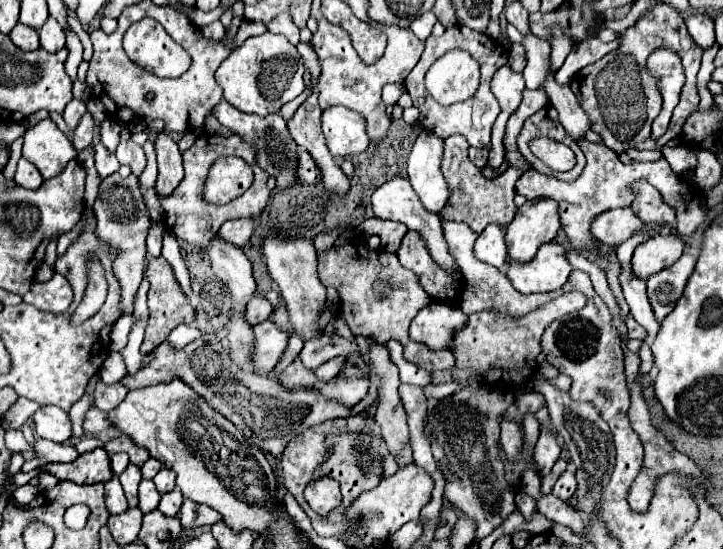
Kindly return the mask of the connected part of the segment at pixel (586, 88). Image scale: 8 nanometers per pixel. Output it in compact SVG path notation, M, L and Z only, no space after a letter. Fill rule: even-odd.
M656 2L648 12L644 12L638 18L638 22L632 28L620 32L618 38L620 38L620 46L616 50L612 50L610 54L606 54L604 58L600 58L598 62L582 68L572 78L570 88L576 92L576 98L580 100L580 106L584 108L584 112L588 112L590 128L616 154L622 154L628 148L660 150L666 142L680 138L684 120L698 108L700 98L698 98L698 90L696 90L696 72L700 68L702 48L692 40L692 36L688 36L688 30L686 30L686 24L684 24L684 18L680 16L680 12L664 2ZM656 46L674 48L680 54L684 72L686 72L686 84L680 94L680 104L674 108L670 128L664 134L664 138L668 138L668 140L664 140L664 138L652 140L652 136L650 136L652 120L658 116L660 106L662 106L662 96L656 88L656 82L646 70L646 58L656 50ZM626 92L634 92L634 94L626 94Z

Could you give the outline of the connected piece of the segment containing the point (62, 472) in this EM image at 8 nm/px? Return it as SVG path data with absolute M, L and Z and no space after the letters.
M94 448L92 452L80 454L74 462L68 464L46 464L42 472L50 472L58 480L70 480L76 484L106 482L114 476L110 468L110 458L104 448Z

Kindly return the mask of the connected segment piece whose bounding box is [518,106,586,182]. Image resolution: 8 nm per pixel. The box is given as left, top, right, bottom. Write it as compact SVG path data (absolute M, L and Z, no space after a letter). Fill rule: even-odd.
M550 106L538 110L534 116L530 116L530 118L524 122L524 128L522 128L520 136L518 136L518 146L520 146L520 152L526 156L526 160L534 166L534 170L538 170L540 174L554 176L554 178L564 180L564 182L576 180L576 178L582 174L584 164L586 164L586 158L584 158L584 154L582 154L578 142L572 140L572 136L566 136L564 126L558 122L556 112L554 112ZM540 136L568 144L568 148L572 148L572 152L576 154L576 160L578 160L576 166L574 166L570 172L554 172L554 170L550 170L544 162L540 162L540 160L532 154L532 150L530 150L532 138L540 138Z

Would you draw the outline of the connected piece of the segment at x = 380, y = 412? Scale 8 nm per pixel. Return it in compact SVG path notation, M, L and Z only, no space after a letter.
M366 336L368 344L370 344L370 362L374 364L374 372L380 376L380 404L378 404L378 410L376 410L376 422L378 426L382 428L382 438L386 440L386 446L390 450L392 456L396 456L396 462L400 468L404 468L404 464L412 464L412 448L410 448L410 438L408 438L408 424L406 424L406 412L400 404L400 398L398 398L398 386L400 386L400 378L398 378L398 368L392 364L390 360L390 352L388 352L388 346L386 344L380 344L378 340L372 340L372 336Z

